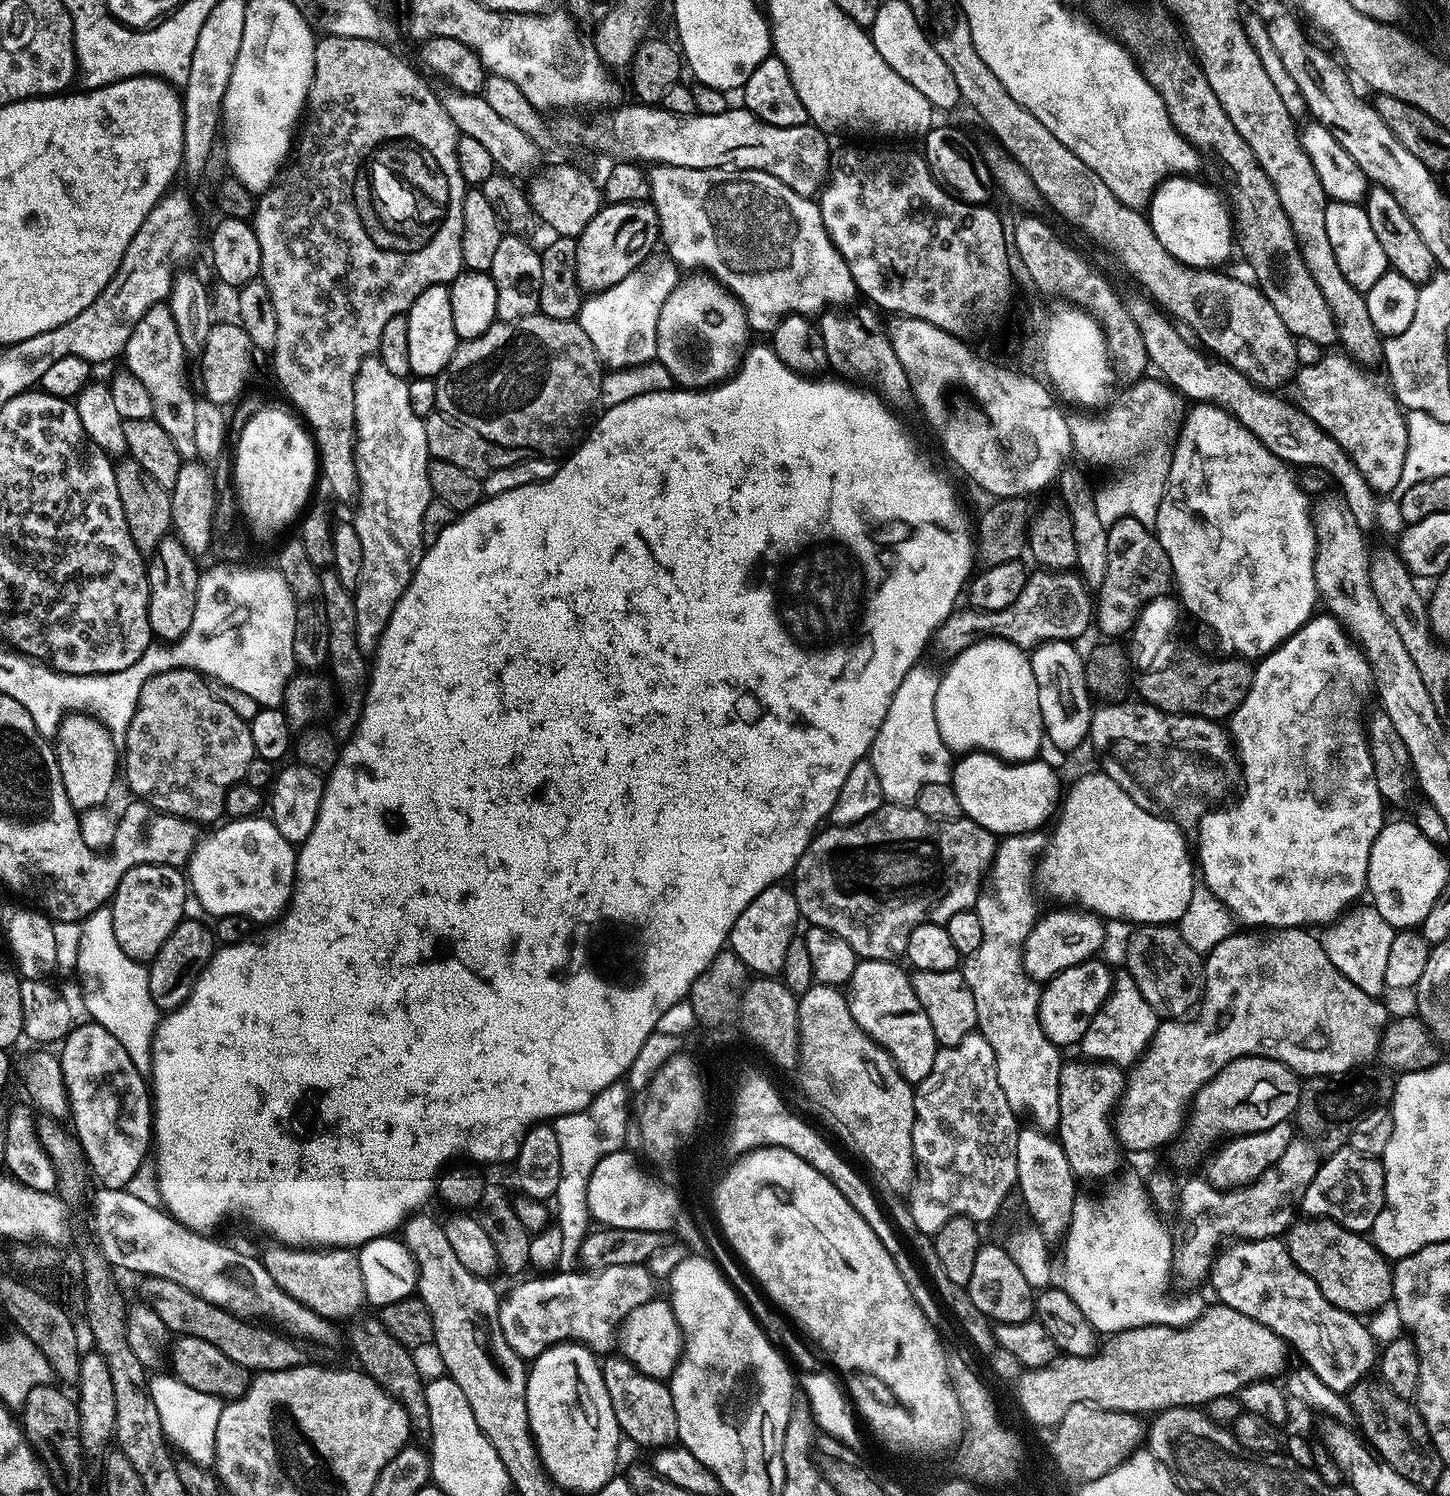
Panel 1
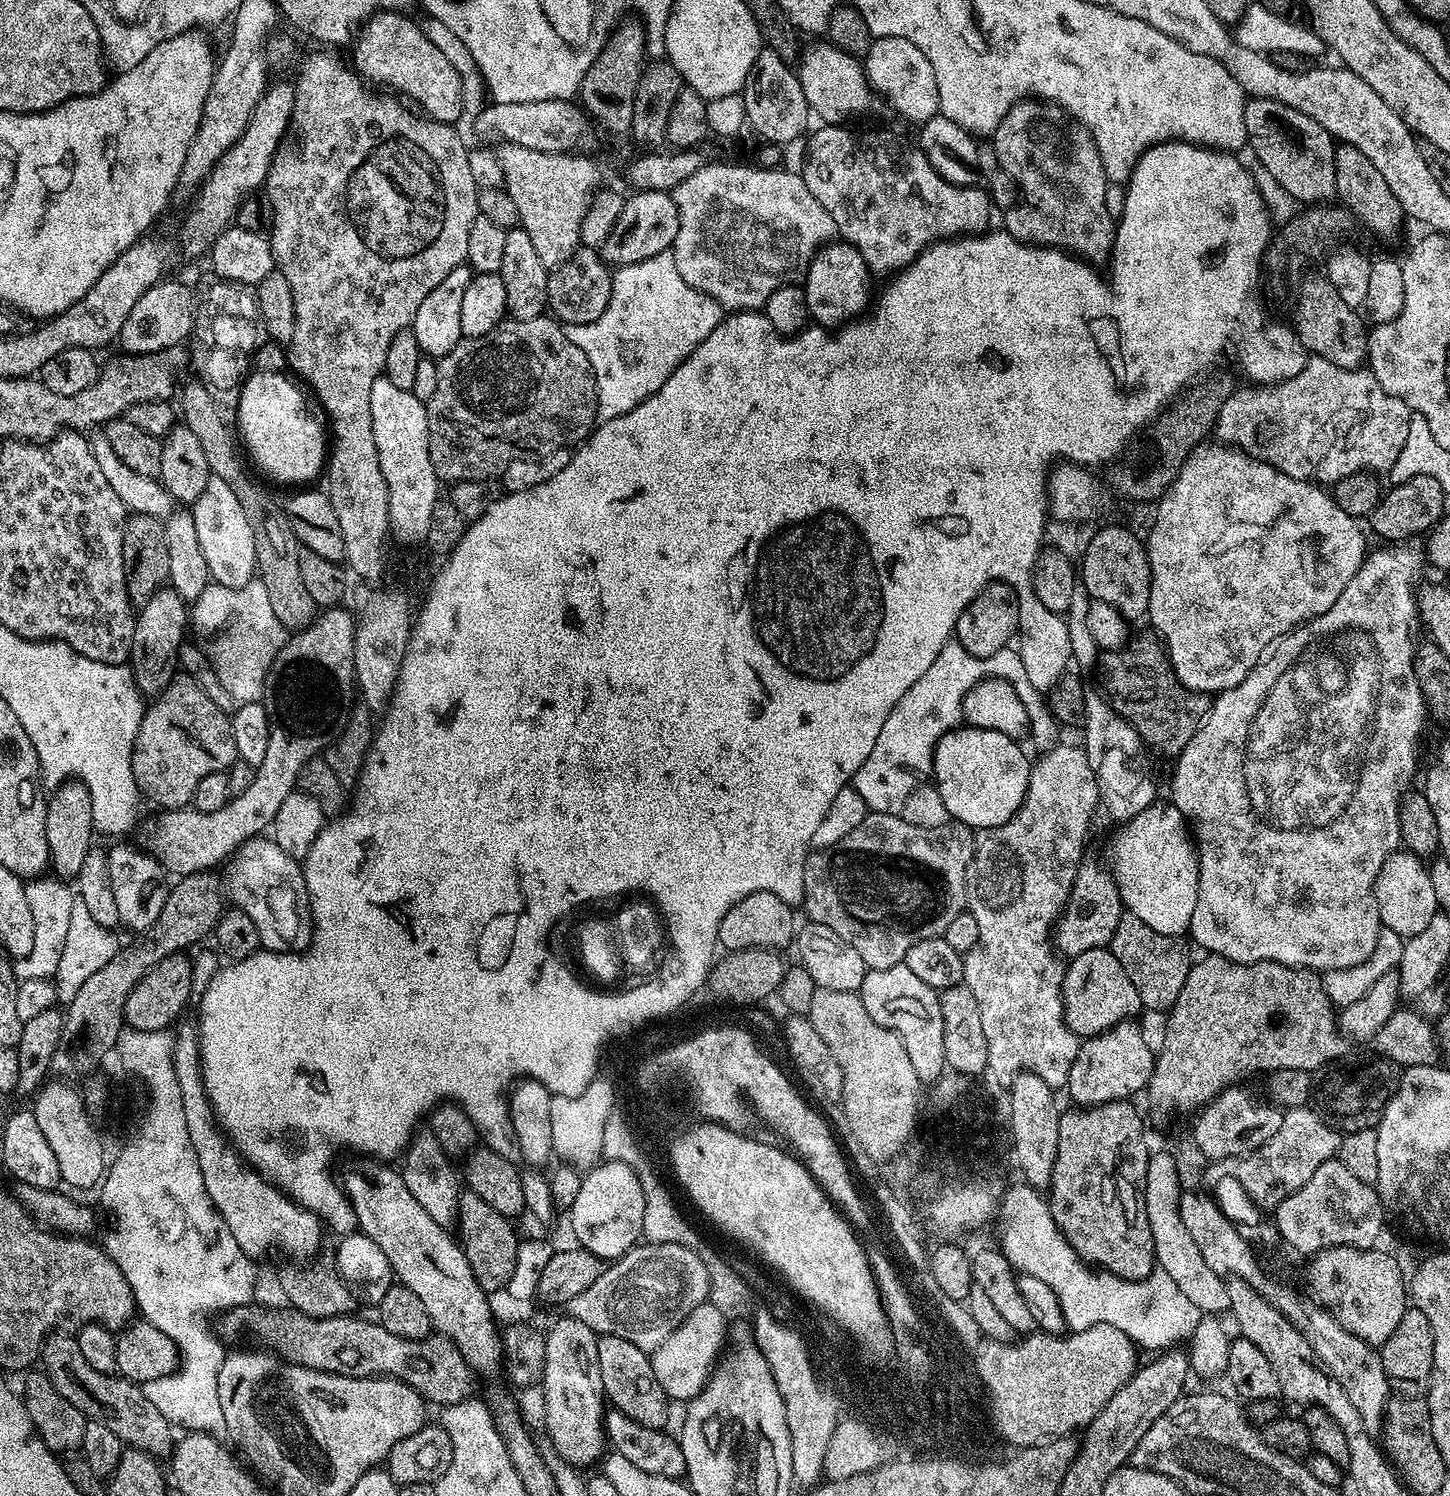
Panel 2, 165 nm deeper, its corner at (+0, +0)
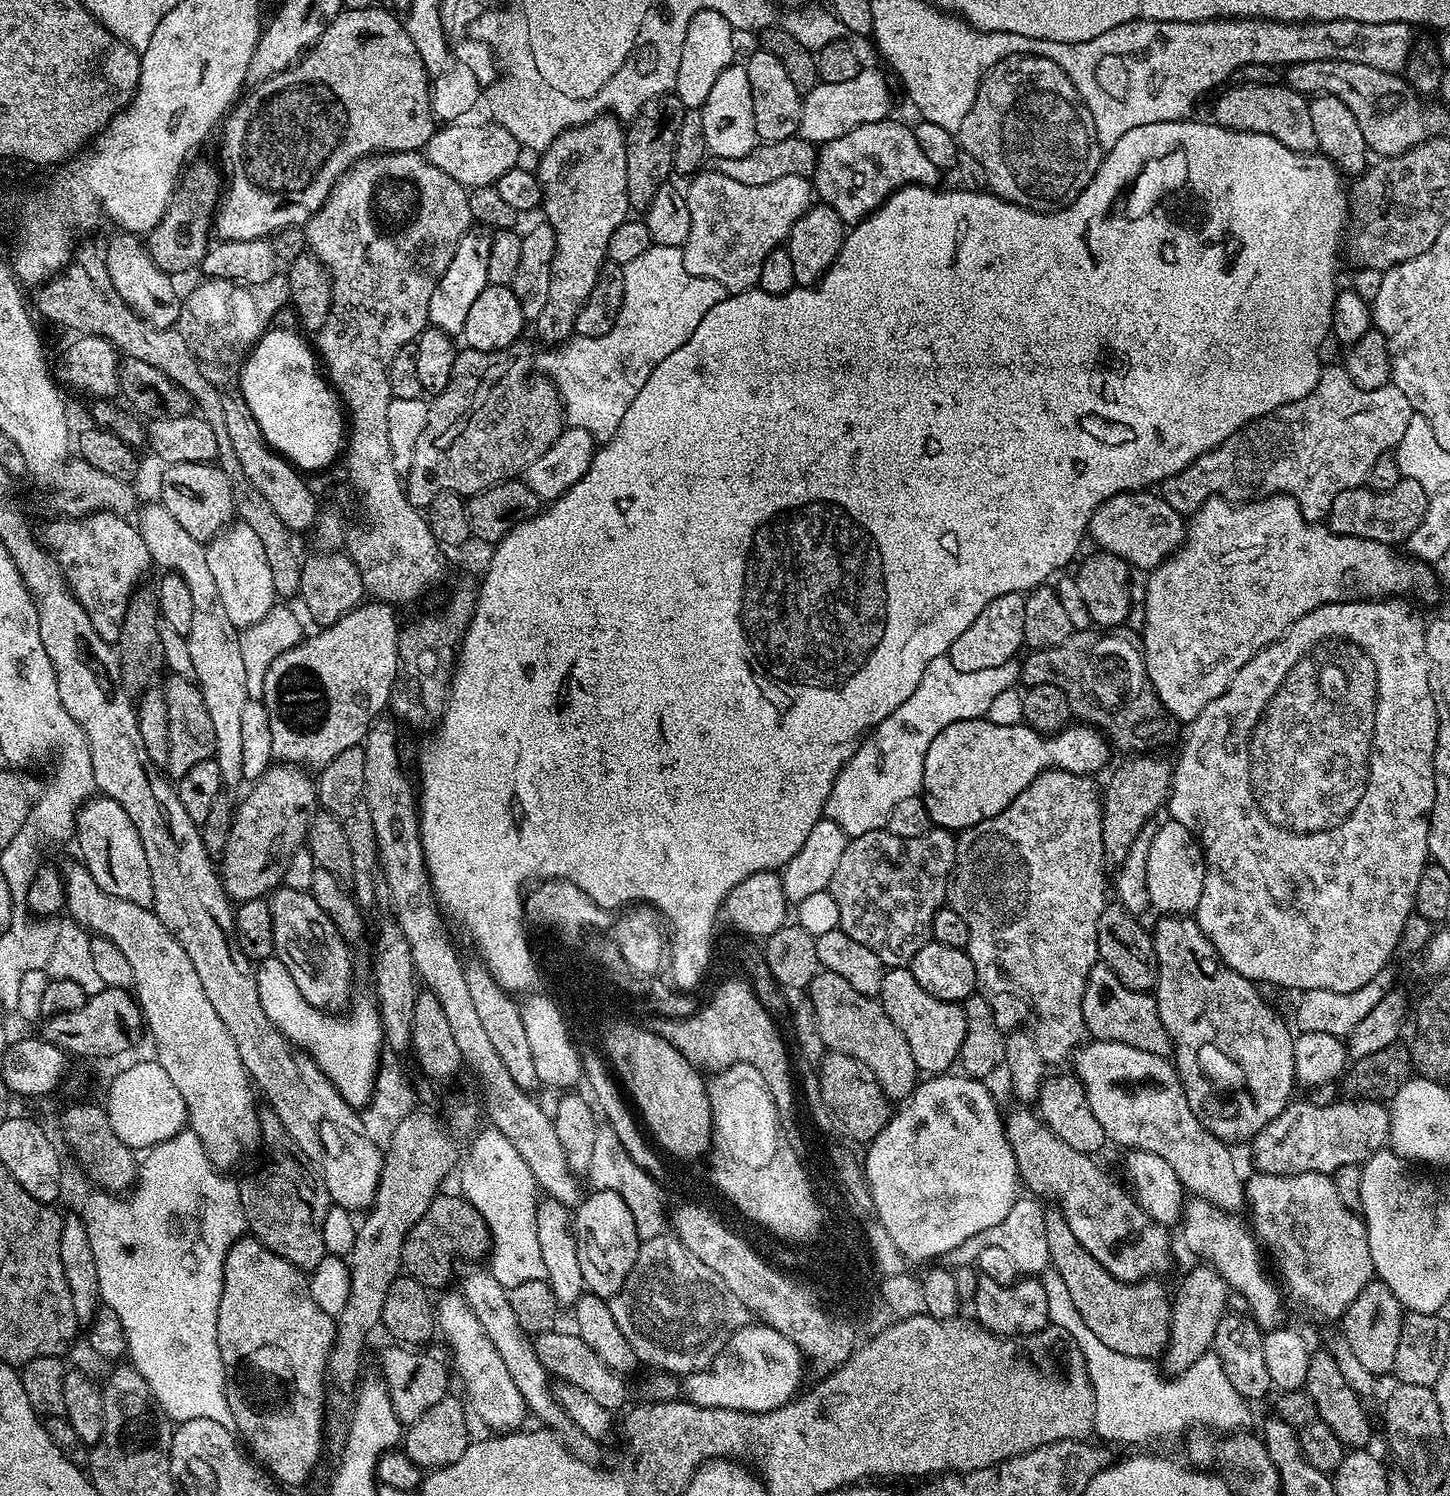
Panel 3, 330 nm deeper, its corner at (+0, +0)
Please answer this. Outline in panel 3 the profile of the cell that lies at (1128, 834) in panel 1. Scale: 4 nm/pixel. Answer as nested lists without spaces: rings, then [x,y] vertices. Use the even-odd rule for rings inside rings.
[[[1171,818],[1165,819],[1160,825],[1160,829],[1154,837],[1154,844],[1150,849],[1149,868],[1148,868],[1148,903],[1154,909],[1157,908],[1157,913],[1160,914],[1175,914],[1178,916],[1186,916],[1195,913],[1198,906],[1198,898],[1202,898],[1202,886],[1204,885],[1204,849],[1200,847],[1199,840],[1192,835],[1190,830],[1186,830],[1186,826],[1179,824],[1177,820]]]

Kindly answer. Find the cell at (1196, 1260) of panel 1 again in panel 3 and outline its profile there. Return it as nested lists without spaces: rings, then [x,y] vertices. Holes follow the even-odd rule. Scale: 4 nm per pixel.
[[[1301,1098],[1295,1102],[1289,1102],[1257,1136],[1252,1137],[1252,1160],[1255,1171],[1274,1174],[1275,1176],[1293,1176],[1294,1174],[1306,1174],[1307,1172],[1326,1172],[1333,1174],[1339,1167],[1347,1164],[1362,1165],[1371,1158],[1374,1153],[1385,1147],[1389,1139],[1389,1109],[1383,1103],[1374,1100],[1362,1100],[1343,1104],[1337,1102],[1318,1106]]]

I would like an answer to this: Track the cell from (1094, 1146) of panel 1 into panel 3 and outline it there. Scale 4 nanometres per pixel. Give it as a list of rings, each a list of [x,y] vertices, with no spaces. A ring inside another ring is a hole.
[[[1059,1210],[1045,1211],[1045,1222],[1051,1267],[1066,1282],[1074,1310],[1078,1310],[1082,1322],[1090,1326],[1110,1350],[1118,1350],[1118,1354],[1150,1361],[1163,1357],[1170,1338],[1172,1301],[1170,1292],[1159,1284],[1161,1281],[1149,1278],[1127,1284],[1114,1278],[1085,1250],[1082,1242],[1074,1238],[1074,1230],[1070,1230]]]

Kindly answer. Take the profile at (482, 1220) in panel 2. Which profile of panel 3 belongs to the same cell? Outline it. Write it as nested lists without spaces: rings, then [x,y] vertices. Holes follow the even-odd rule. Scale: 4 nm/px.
[[[438,1194],[430,1202],[426,1214],[414,1222],[406,1234],[400,1263],[403,1271],[421,1284],[431,1285],[431,1280],[444,1280],[452,1272],[452,1256],[465,1256],[476,1260],[489,1251],[490,1239],[486,1222],[478,1210],[460,1194]]]

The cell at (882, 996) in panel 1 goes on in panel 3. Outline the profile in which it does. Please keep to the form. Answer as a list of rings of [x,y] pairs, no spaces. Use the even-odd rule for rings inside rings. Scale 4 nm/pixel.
[[[911,967],[889,968],[882,978],[882,990],[878,997],[890,1022],[902,1030],[906,1042],[910,1042],[910,1054],[914,1054],[917,1069],[924,1074],[944,1074],[951,1064],[960,1059],[962,1040],[966,1038],[966,1014],[957,1001],[934,998],[926,994],[914,979]]]

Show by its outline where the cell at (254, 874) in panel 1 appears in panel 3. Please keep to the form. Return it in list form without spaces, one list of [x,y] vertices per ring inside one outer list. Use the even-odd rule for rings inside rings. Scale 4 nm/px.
[[[279,887],[267,897],[273,922],[273,953],[286,966],[294,986],[302,990],[302,998],[310,1006],[333,1014],[348,1000],[352,992],[352,962],[348,958],[345,937],[340,935],[332,917],[318,906],[315,895],[302,888]]]

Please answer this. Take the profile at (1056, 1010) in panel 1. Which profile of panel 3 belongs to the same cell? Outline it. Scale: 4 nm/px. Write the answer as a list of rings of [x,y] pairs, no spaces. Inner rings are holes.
[[[1097,962],[1086,978],[1082,1014],[1087,1035],[1093,1041],[1109,1040],[1126,1043],[1149,1054],[1167,1058],[1173,1055],[1170,1034],[1166,1034],[1166,1026],[1162,1026],[1162,1018],[1158,1018],[1155,995],[1130,990],[1120,981],[1115,970],[1102,962]]]

